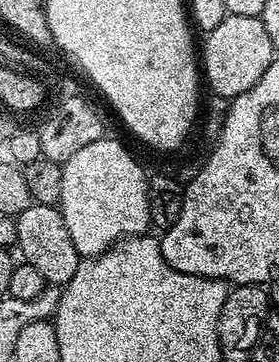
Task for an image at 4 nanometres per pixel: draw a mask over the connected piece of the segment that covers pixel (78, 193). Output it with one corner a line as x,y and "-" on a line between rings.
100,138
63,162
61,169
62,195
58,208
82,257
99,256
117,241
141,236
149,230
148,174
120,142

